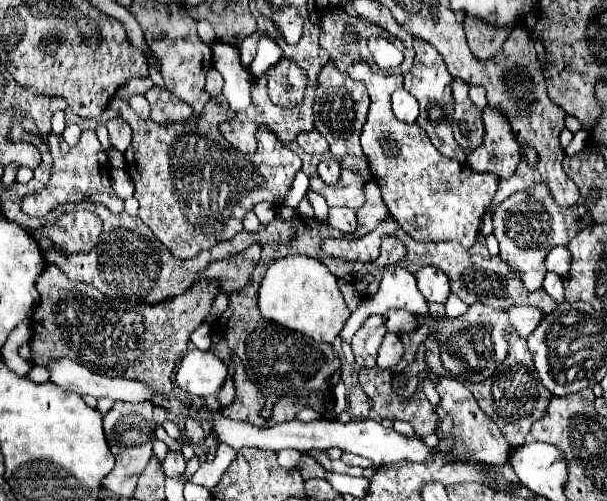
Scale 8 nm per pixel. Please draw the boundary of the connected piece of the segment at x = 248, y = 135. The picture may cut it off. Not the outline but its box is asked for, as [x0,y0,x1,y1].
[220,75,314,153]

